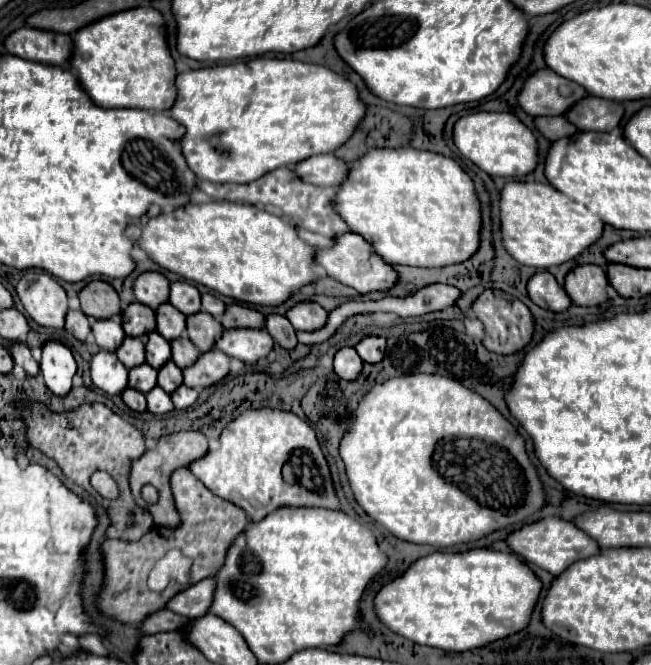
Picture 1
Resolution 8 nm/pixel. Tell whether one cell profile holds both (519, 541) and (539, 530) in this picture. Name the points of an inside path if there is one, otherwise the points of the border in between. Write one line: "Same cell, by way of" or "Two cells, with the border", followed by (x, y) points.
Same cell, by way of (527, 533)

